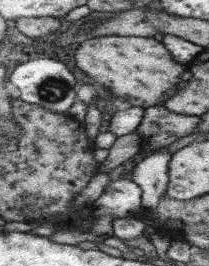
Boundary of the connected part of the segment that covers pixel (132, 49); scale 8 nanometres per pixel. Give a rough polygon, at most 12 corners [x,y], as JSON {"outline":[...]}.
{"outline":[[101,36],[77,65],[133,107],[165,105],[190,64],[164,42]]}

